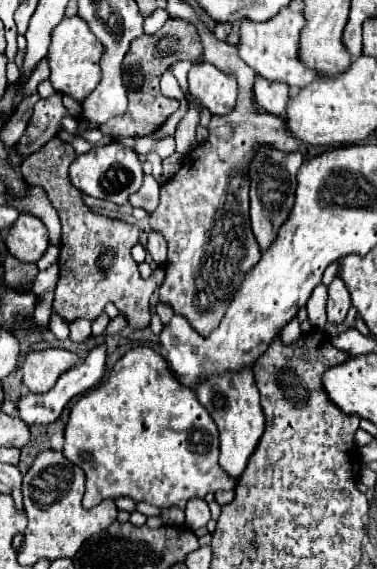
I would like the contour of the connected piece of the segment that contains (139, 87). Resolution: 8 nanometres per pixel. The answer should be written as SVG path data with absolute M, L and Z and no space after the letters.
M170 18L156 34L140 36L130 44L130 50L128 50L128 54L122 62L122 70L126 72L124 84L128 88L130 104L134 104L132 106L134 114L132 114L132 120L130 120L134 136L136 134L148 136L148 134L156 132L156 128L160 128L166 122L166 118L180 108L180 100L162 96L162 92L158 88L160 76L176 60L192 60L192 62L202 60L202 42L198 38L198 32L196 32L194 24L190 24L182 18Z

